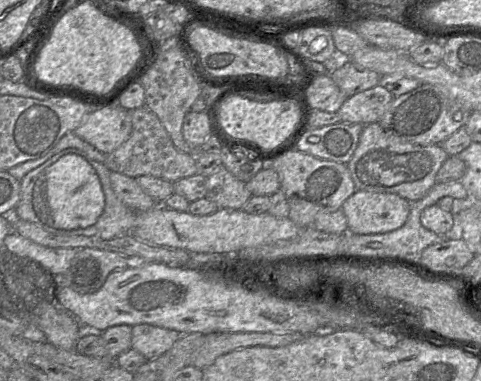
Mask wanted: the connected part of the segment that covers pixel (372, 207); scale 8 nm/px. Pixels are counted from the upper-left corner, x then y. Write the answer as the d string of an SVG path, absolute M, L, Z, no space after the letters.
M356 190L343 203L341 210L348 223L348 231L354 234L382 234L402 227L410 213L410 202L397 194Z

